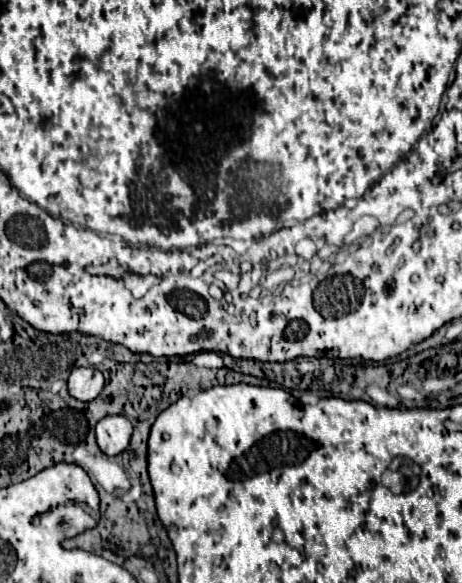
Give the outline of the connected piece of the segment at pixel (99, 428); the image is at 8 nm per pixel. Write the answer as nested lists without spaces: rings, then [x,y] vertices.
[[[122,414],[106,416],[95,426],[96,441],[105,455],[119,455],[127,449],[133,425]]]

